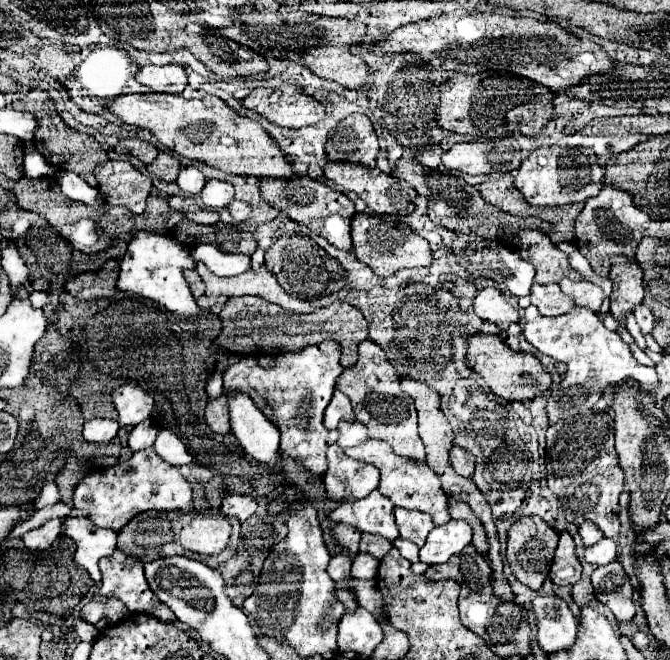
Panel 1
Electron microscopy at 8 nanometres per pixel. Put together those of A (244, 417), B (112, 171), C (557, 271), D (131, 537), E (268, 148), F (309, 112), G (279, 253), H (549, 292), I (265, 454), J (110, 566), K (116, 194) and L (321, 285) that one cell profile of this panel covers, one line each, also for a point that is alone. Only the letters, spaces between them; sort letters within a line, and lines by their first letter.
A I
B K
C
D
E
F
G L
H
J

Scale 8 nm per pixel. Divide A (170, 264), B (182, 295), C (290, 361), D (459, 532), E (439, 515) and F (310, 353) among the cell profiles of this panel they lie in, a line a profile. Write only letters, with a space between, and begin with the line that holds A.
A B
C F
D
E

